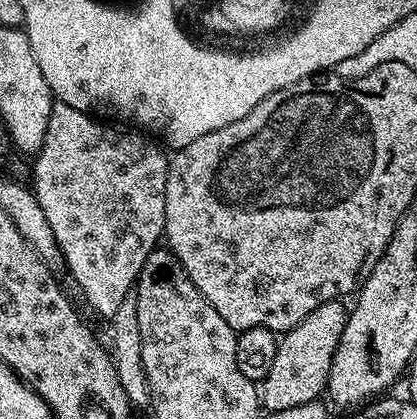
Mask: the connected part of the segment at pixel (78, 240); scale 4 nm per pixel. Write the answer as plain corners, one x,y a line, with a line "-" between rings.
57,102
51,112
51,120
47,120
47,136
43,136
43,144
32,159
33,195
51,223
64,269
69,269
78,291
89,286
89,282
105,280
105,260
111,260
111,248
119,248
119,234
127,234
127,230
165,233
165,193
169,171
166,151
152,137
136,129
108,126
101,121
105,120

